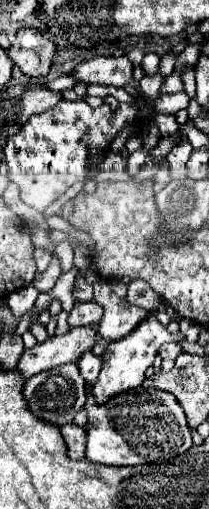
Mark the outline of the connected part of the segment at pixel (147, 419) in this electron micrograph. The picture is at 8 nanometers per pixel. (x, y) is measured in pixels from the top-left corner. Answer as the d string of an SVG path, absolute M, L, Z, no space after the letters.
M139 387L111 399L103 407L95 407L93 395L87 397L89 423L87 429L87 459L101 465L141 465L169 461L185 453L191 443L191 429L177 399L155 387Z

